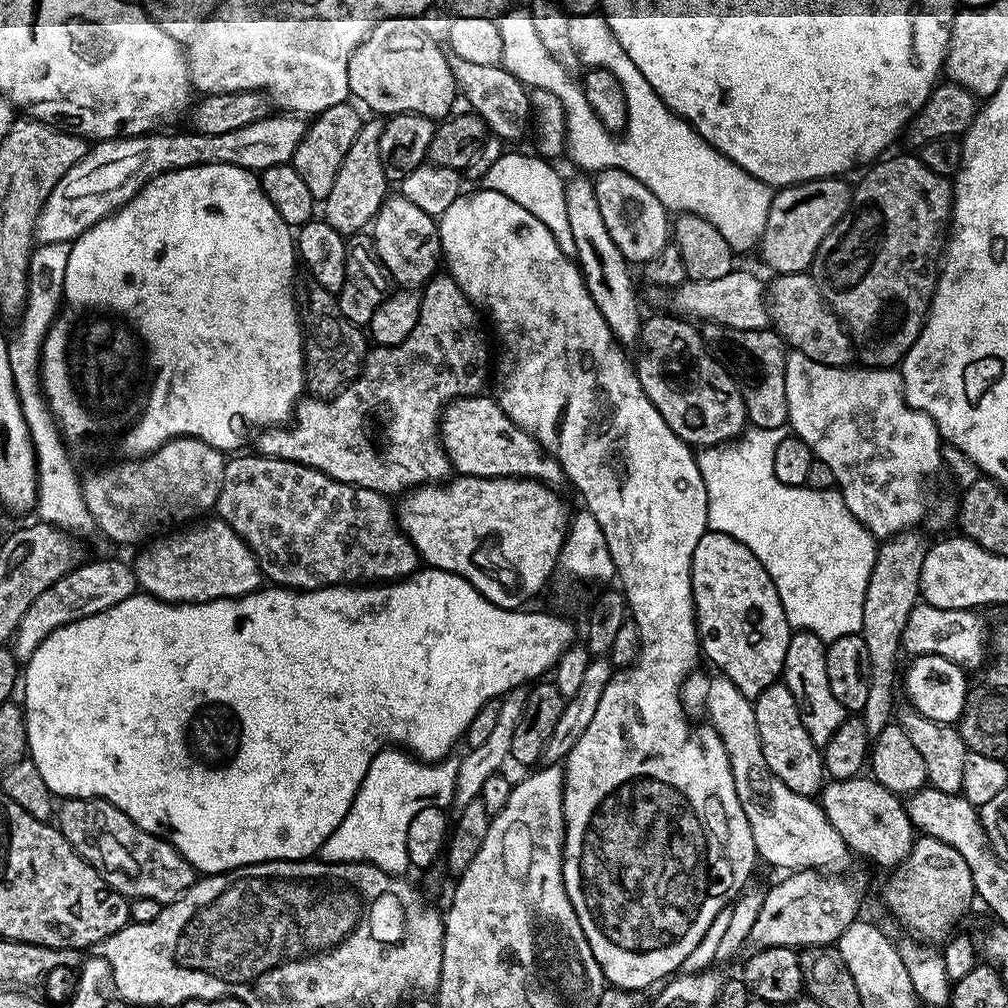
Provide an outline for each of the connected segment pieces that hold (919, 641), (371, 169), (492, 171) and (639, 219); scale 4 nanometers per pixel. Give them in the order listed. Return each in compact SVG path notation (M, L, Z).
M917 603L906 618L906 626L902 637L903 651L912 656L938 654L950 662L960 665L965 670L976 668L984 660L986 652L986 632L984 636L984 620L976 610L938 610L938 606Z
M368 119L361 123L358 138L354 138L350 150L346 150L346 158L338 170L338 178L334 178L334 187L322 201L323 219L334 226L334 230L345 234L365 231L390 195L390 182L386 178L386 170L382 170L382 158L378 151L378 138L382 138L384 120Z
M506 154L496 159L487 170L482 186L495 192L506 194L512 201L518 202L523 209L529 210L550 232L559 249L568 256L575 257L565 198L565 179L551 166L547 159L534 154Z
M607 168L595 173L594 183L603 221L627 261L636 266L643 265L667 246L670 242L670 213L654 194L650 194L650 190L646 190L646 186L642 186L642 182L638 182L638 178L626 174L626 170Z

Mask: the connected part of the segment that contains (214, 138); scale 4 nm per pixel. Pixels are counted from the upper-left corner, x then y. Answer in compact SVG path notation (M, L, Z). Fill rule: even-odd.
M270 114L258 122L252 122L250 126L242 126L242 130L230 130L230 134L202 134L191 130L185 130L185 132L160 130L155 134L118 136L114 140L101 140L93 143L86 155L60 179L58 186L54 186L54 190L48 196L36 219L35 239L40 244L71 242L78 239L83 232L90 230L90 226L102 222L108 216L113 216L124 204L130 203L153 178L160 176L163 172L182 170L195 164L233 164L259 173L270 166L289 163L296 153L296 148L304 138L306 124L300 121L303 119L299 115L280 115L284 116Z

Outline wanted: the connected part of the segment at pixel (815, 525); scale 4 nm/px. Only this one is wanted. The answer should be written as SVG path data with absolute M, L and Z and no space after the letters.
M748 426L735 440L729 440L726 444L716 444L712 448L702 448L696 452L698 470L702 474L702 482L706 482L709 529L714 532L721 532L738 542L742 542L742 546L750 549L754 554L754 558L758 558L758 562L762 562L762 566L766 566L766 574L770 574L770 578L778 590L778 598L782 602L786 618L793 629L802 632L813 632L819 640L825 642L831 642L843 636L857 635L862 629L862 606L866 602L866 586L870 582L870 570L874 570L874 562L876 561L877 537L866 530L862 526L862 522L858 522L858 518L854 518L854 514L850 514L850 510L846 506L839 489L830 486L829 488L812 488L813 485L810 484L786 486L782 482L778 482L778 478L774 474L774 453L777 452L778 442L782 442L784 435L786 435L784 428L753 428Z

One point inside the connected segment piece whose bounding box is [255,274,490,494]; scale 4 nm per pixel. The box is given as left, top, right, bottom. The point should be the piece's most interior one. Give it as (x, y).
(382, 431)

